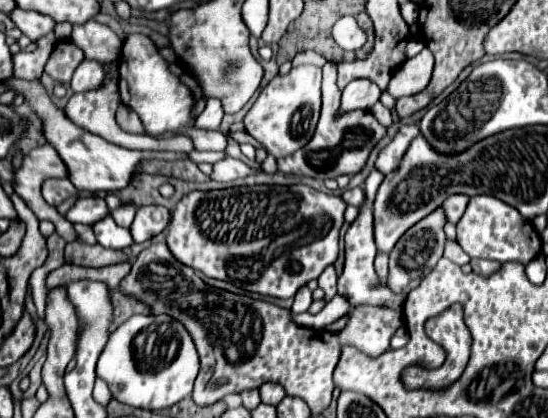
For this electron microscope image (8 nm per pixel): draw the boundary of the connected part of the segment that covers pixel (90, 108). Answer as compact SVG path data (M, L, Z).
M106 78L102 88L90 90L90 92L82 92L82 94L74 94L70 98L68 106L66 106L66 116L70 116L70 120L76 122L80 128L90 130L92 134L102 136L108 142L114 142L114 144L120 144L120 146L126 146L126 148L132 148L132 150L174 150L174 138L170 138L170 140L156 140L152 136L140 136L140 134L124 132L116 124L116 120L114 120L114 114L116 114L118 106L120 106L118 84L114 80L110 80L110 78Z

